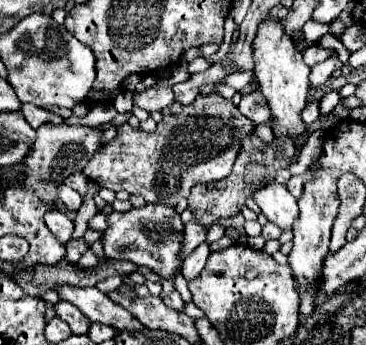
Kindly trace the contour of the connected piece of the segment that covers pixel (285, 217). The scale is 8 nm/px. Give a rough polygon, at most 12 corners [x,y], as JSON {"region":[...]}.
{"region":[[280,183],[254,193],[254,201],[282,231],[292,229],[300,211]]}

